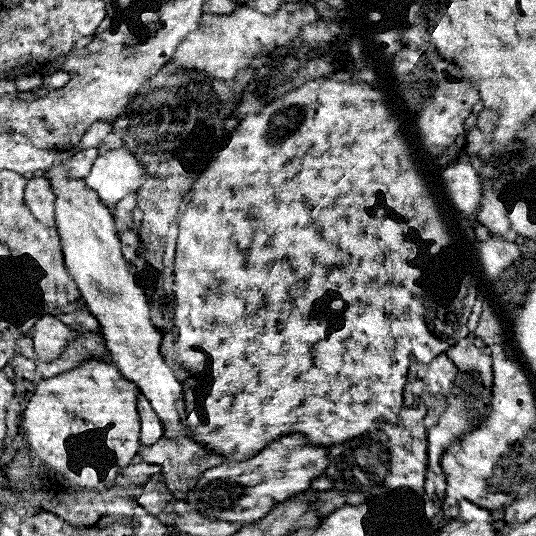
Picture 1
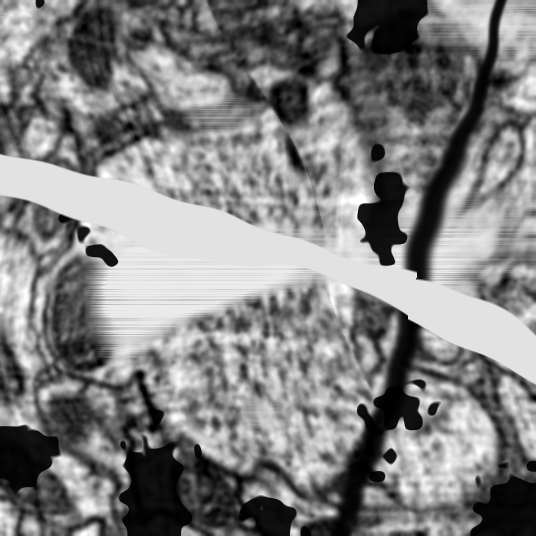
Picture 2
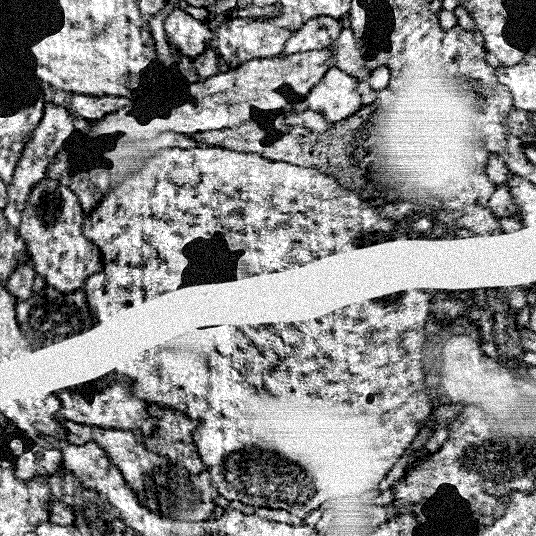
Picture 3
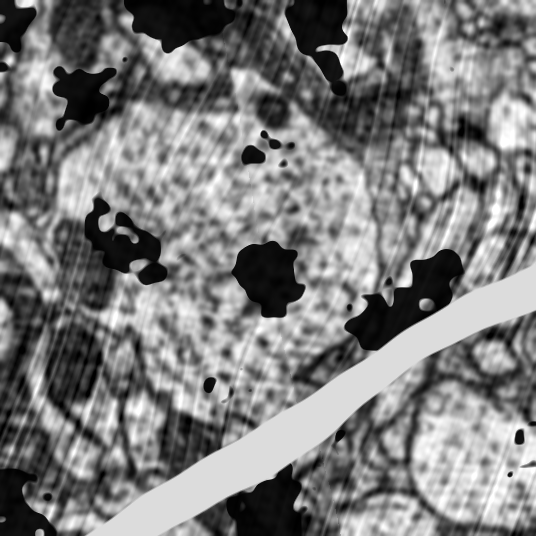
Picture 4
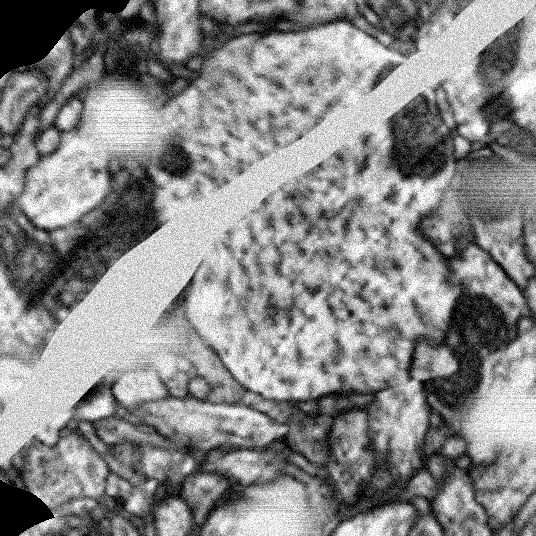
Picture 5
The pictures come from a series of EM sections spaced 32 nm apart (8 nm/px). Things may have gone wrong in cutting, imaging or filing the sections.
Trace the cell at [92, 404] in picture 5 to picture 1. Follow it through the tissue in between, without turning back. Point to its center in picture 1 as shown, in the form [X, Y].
[81, 161]

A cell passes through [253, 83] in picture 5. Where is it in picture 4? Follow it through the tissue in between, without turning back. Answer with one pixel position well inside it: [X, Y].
[204, 246]

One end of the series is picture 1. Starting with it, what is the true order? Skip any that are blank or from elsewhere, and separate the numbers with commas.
1, 2, 3, 4, 5

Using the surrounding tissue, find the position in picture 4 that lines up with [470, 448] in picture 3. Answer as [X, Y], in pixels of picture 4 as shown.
[89, 56]

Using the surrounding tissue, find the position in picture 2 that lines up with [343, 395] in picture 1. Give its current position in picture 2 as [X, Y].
[222, 413]

